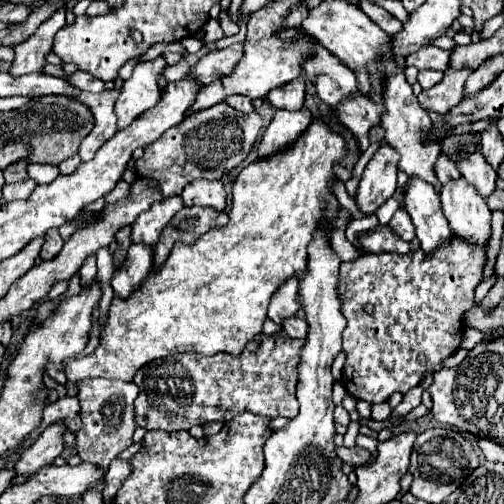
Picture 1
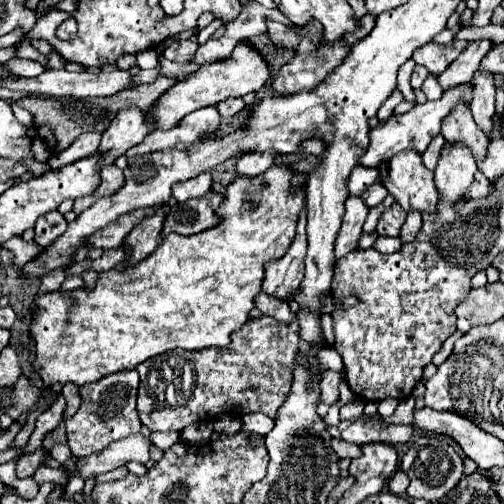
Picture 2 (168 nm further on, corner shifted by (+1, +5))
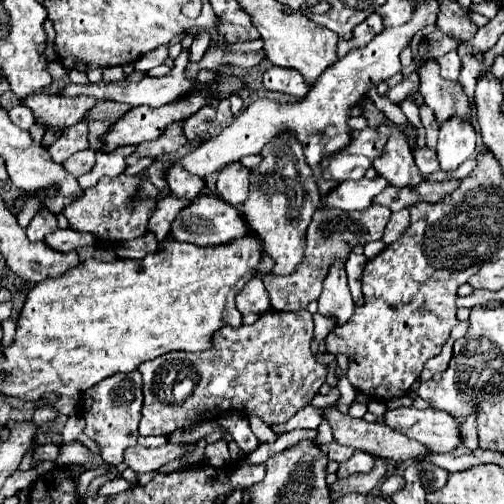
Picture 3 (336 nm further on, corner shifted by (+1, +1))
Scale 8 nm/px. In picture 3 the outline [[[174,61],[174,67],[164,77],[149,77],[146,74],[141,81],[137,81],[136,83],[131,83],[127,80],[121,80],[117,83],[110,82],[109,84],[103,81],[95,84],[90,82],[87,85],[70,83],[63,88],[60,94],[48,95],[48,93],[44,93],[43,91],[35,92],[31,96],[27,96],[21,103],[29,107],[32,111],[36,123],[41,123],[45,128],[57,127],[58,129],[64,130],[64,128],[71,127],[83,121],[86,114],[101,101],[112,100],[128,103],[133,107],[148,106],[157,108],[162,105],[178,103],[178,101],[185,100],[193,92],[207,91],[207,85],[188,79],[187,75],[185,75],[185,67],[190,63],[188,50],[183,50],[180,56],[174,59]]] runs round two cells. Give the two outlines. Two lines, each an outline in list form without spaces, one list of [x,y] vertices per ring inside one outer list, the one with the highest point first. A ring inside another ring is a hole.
[[[183,50],[180,56],[174,59],[174,67],[171,71],[167,72],[164,77],[153,77],[148,74],[141,79],[141,81],[128,82],[127,80],[121,80],[120,82],[110,82],[106,84],[105,82],[88,83],[83,85],[77,85],[75,83],[70,83],[65,86],[60,92],[63,96],[77,96],[77,95],[87,95],[93,96],[98,99],[108,98],[108,100],[118,101],[123,103],[128,103],[129,105],[136,106],[148,106],[152,108],[161,107],[162,105],[168,105],[170,103],[178,103],[178,101],[185,100],[187,96],[190,96],[193,92],[205,92],[207,91],[207,85],[204,83],[195,82],[187,78],[185,75],[185,67],[188,66],[189,62],[189,51]]]
[[[40,91],[27,96],[21,103],[29,107],[36,123],[41,123],[45,128],[57,127],[64,130],[83,121],[97,103],[107,100],[108,98],[98,99],[87,95],[73,97],[60,94],[48,95]]]

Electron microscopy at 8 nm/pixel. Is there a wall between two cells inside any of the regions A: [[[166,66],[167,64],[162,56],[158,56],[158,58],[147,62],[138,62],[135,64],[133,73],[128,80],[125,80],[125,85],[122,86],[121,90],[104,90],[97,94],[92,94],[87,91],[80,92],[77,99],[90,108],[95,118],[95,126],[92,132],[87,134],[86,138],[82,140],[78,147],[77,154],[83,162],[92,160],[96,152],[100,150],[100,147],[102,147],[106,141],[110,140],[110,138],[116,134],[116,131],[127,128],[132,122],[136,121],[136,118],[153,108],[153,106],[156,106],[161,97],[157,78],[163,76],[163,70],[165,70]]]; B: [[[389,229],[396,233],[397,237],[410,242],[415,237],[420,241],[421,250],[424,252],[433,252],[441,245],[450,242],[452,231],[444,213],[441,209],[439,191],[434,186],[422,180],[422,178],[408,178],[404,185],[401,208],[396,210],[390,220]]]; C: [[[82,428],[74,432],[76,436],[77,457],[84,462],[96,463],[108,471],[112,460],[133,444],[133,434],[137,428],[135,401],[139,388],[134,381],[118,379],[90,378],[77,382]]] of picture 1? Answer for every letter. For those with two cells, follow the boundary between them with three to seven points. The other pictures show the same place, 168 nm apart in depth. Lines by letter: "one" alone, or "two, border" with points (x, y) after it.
A: two, border (121, 90), (113, 106), (117, 130)
B: two, border (401, 208), (408, 214), (415, 236)
C: one

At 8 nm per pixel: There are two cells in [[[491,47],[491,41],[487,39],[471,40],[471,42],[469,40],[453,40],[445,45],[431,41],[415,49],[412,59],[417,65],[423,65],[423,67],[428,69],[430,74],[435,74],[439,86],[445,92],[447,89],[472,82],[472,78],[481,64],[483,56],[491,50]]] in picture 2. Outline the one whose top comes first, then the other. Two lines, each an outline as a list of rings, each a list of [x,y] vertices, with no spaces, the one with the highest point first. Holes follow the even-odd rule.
[[[487,39],[471,40],[457,60],[447,67],[443,73],[436,75],[436,80],[443,91],[472,82],[483,56],[491,50],[492,43]]]
[[[453,40],[445,45],[431,41],[415,49],[412,59],[428,69],[430,74],[440,75],[457,60],[466,45],[469,45],[469,40]]]

